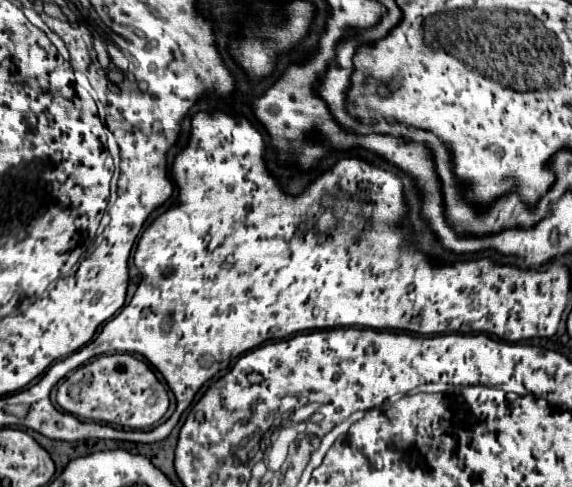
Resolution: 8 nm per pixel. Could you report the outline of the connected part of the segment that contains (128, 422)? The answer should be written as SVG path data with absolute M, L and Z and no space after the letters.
M105 354L83 364L59 382L57 402L73 416L135 430L151 428L169 408L167 388L159 382L151 366L133 354Z

